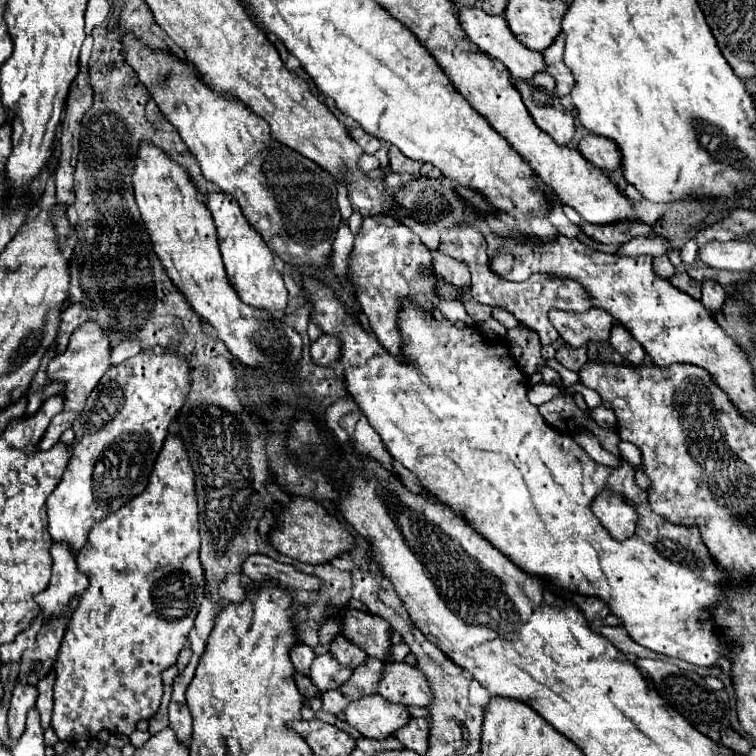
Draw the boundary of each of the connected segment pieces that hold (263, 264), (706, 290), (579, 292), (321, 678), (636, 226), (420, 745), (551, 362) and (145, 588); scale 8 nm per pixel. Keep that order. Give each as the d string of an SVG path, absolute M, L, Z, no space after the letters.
M211 193L205 205L213 213L213 219L217 225L219 247L221 247L229 281L237 289L243 303L259 309L267 309L267 311L283 311L287 307L287 289L283 285L283 277L275 269L273 253L265 247L263 239L257 235L257 231L247 223L245 215L241 213L237 199L225 193Z
M705 281L703 283L703 299L701 299L701 303L711 311L711 315L719 313L723 309L725 301L727 301L727 293L719 283L715 283L715 281Z
M463 225L463 227L445 229L441 233L439 251L443 255L457 259L457 261L463 261L469 267L471 281L473 281L471 295L479 303L485 303L491 307L501 307L501 309L513 313L521 325L533 327L537 331L541 345L553 345L557 339L557 331L549 321L551 309L561 309L561 311L569 311L569 313L583 313L583 311L589 311L593 307L589 293L581 287L581 283L577 283L573 279L563 279L559 275L533 273L525 283L513 283L513 281L505 281L499 275L495 275L491 271L489 257L487 257L487 241L477 227Z
M329 653L315 657L313 665L311 665L311 681L321 689L321 691L331 691L341 687L343 683L347 683L347 679L351 677L351 669L343 667L339 661L335 661L335 657L331 657Z
M625 221L625 223L617 223L617 225L609 225L609 227L599 227L593 223L583 223L581 225L583 233L599 243L607 243L607 245L621 245L627 243L629 239L637 237L637 235L647 235L653 227L645 225L641 221Z
M411 719L405 727L401 727L395 737L411 751L423 755L427 753L427 735L429 735L429 719Z
M555 358L547 359L546 365L557 370L557 372L560 374L560 376L562 378L562 382L564 385L571 386L571 385L579 382L578 374L563 367L558 361L556 361Z
M169 435L165 439L163 451L159 453L155 467L151 471L151 483L147 483L147 491L143 491L143 495L137 495L135 499L131 499L131 503L127 503L127 507L121 507L117 513L111 513L103 523L95 523L87 543L83 545L83 551L79 551L79 555L77 555L77 565L89 577L89 587L79 597L79 605L71 615L71 621L67 625L67 635L63 635L63 647L59 647L59 655L55 661L57 679L55 679L55 705L53 705L51 727L55 729L59 739L65 739L69 743L75 743L77 739L89 741L89 739L97 737L97 733L101 729L107 729L111 733L131 735L137 729L137 721L155 715L155 711L159 709L159 703L163 697L161 673L167 667L175 665L181 649L189 649L187 635L197 617L199 605L203 601L203 589L205 589L205 575L203 575L203 567L199 561L199 509L197 509L197 495L195 495L195 471L187 459L187 451L185 451L179 435Z

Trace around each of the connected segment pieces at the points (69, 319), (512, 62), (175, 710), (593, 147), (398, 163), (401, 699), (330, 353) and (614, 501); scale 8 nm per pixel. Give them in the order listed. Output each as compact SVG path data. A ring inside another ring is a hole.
M73 303L73 305L69 305L69 307L63 311L63 321L61 321L59 335L57 335L57 353L61 353L61 351L67 347L71 333L73 333L77 327L81 327L87 319L89 319L87 309L85 309L81 303Z
M463 7L459 9L459 15L461 15L461 25L463 25L463 31L467 33L467 37L487 55L499 59L513 75L513 79L517 81L529 81L535 73L541 73L541 71L547 71L547 63L543 59L541 53L537 51L531 51L527 49L513 33L511 29L507 27L507 21L505 17L491 17L487 15L483 9L477 9L477 7Z
M171 701L169 705L169 727L177 733L179 741L187 743L193 733L193 717L189 709L177 701Z
M585 135L579 141L577 149L591 165L599 167L605 173L609 173L613 169L621 169L619 149L611 139L605 139L605 137L599 137L599 135Z
M389 147L389 161L391 161L391 171L393 173L399 173L399 175L411 175L411 177L417 177L419 175L419 169L421 169L421 163L419 161L411 161L407 159L397 147Z
M387 663L377 693L407 707L431 707L431 687L427 677L407 663Z
M321 335L313 345L311 345L311 357L313 363L317 365L333 365L339 359L341 353L341 341L335 335Z
M603 491L593 503L593 513L609 529L609 533L619 541L631 537L633 531L635 531L637 511L633 507L629 507L615 493Z

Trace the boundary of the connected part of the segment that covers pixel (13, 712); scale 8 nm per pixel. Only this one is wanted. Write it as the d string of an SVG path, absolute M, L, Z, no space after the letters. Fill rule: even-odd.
M23 683L15 685L9 707L9 735L13 741L17 741L25 731L25 715L31 707L35 707L35 701L37 701L35 685L23 685Z

